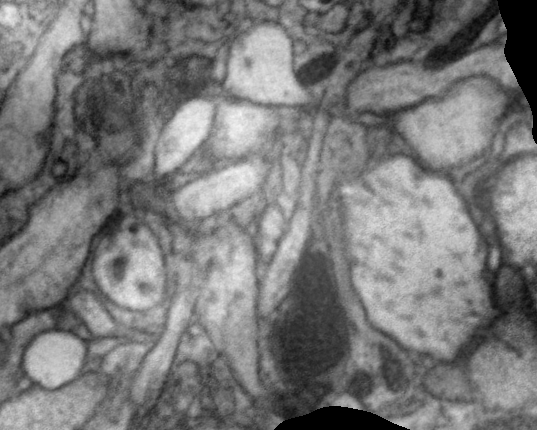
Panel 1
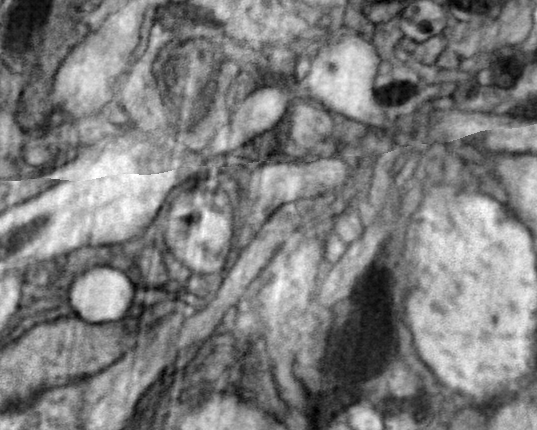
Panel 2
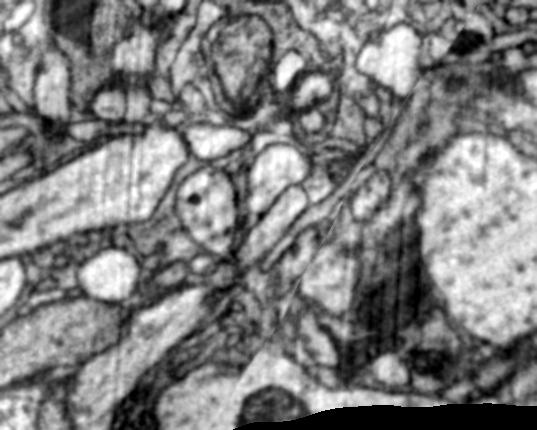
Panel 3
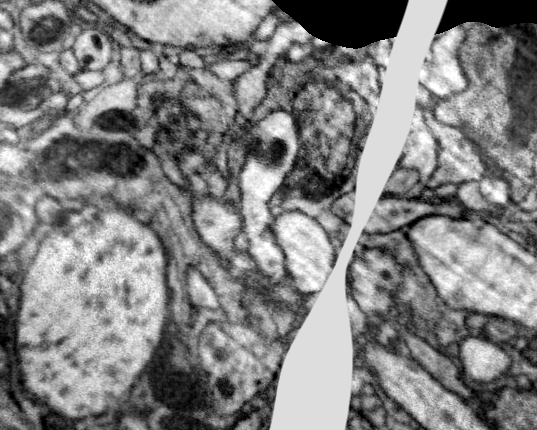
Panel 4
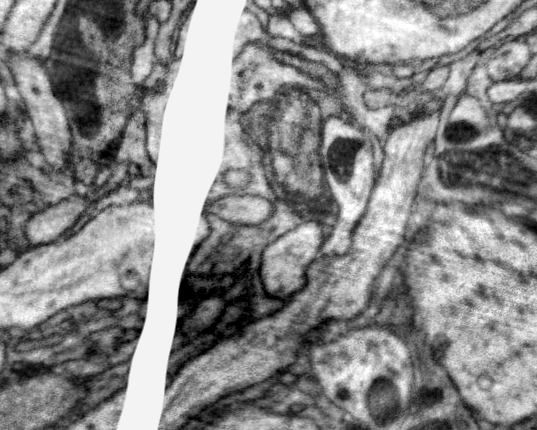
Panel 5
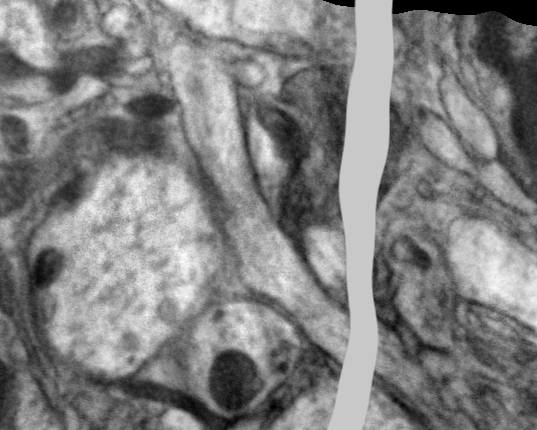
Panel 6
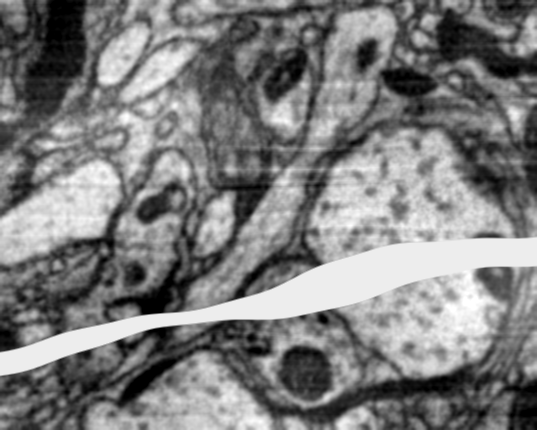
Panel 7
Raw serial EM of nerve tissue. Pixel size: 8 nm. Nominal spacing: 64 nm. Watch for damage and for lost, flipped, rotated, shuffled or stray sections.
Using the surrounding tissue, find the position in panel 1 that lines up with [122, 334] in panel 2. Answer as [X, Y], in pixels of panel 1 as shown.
[87, 391]

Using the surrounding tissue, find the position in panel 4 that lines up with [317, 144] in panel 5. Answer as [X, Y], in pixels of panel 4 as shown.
[302, 138]

